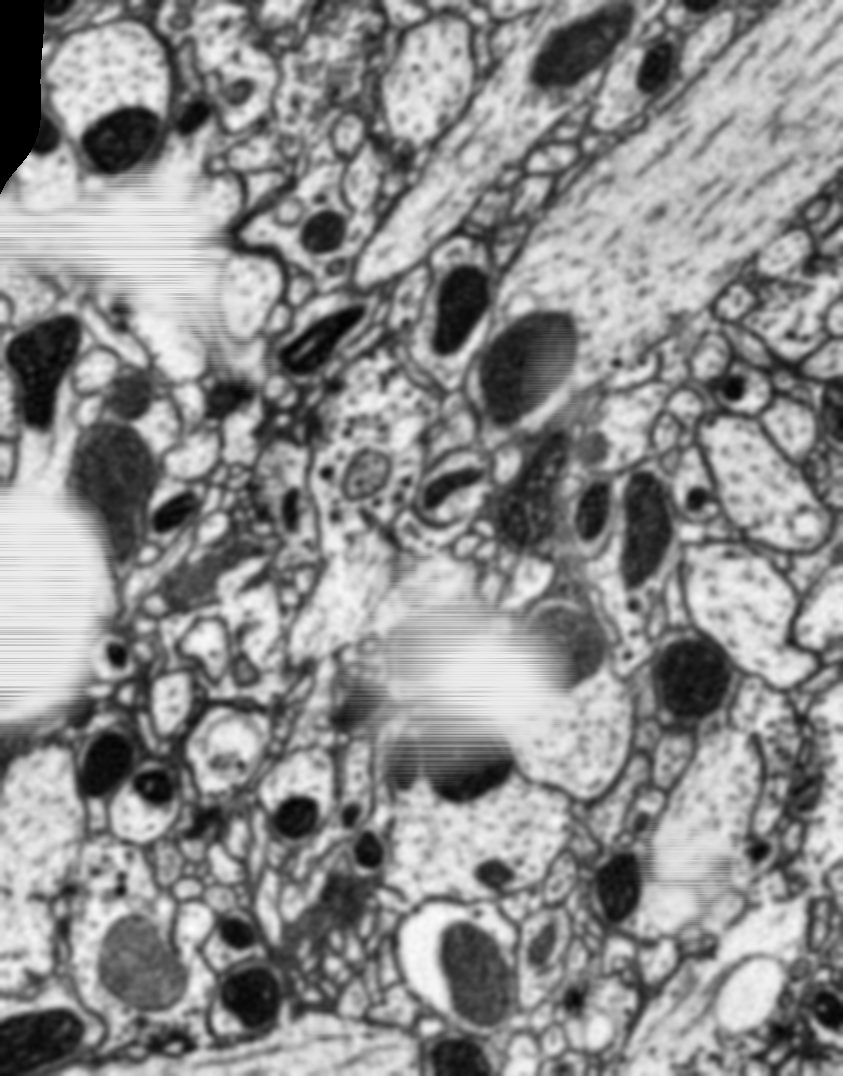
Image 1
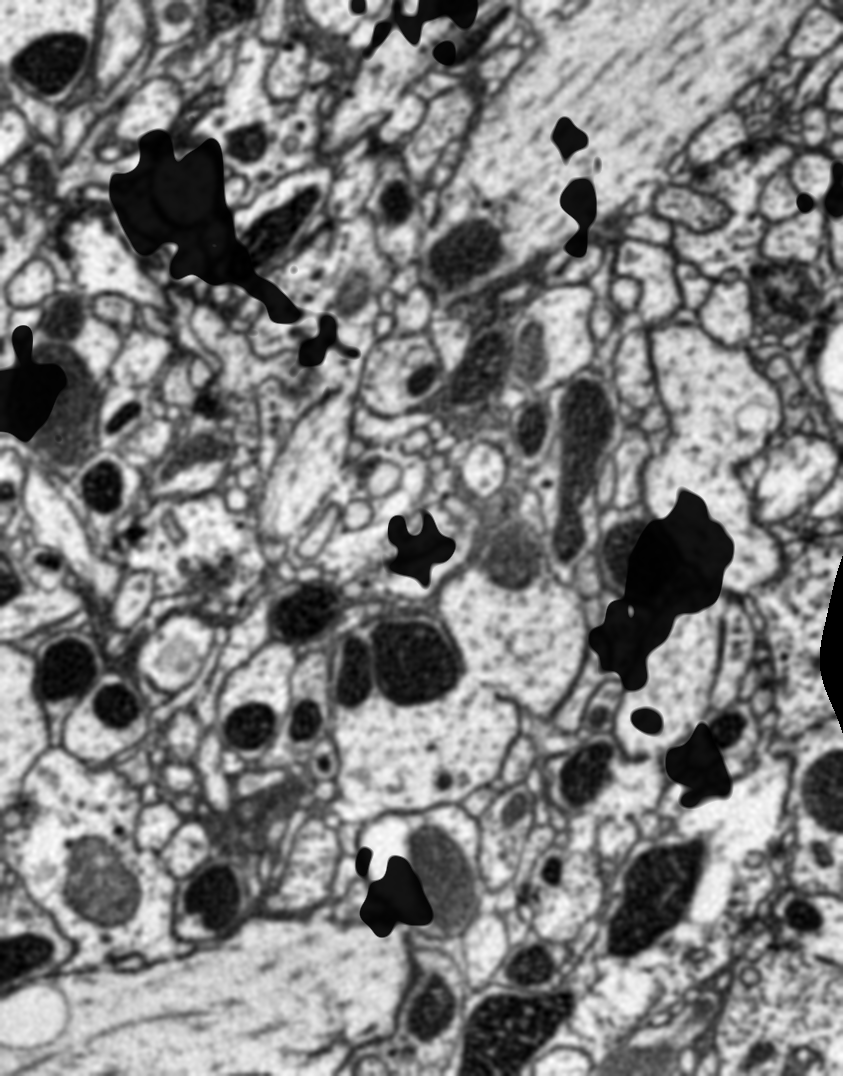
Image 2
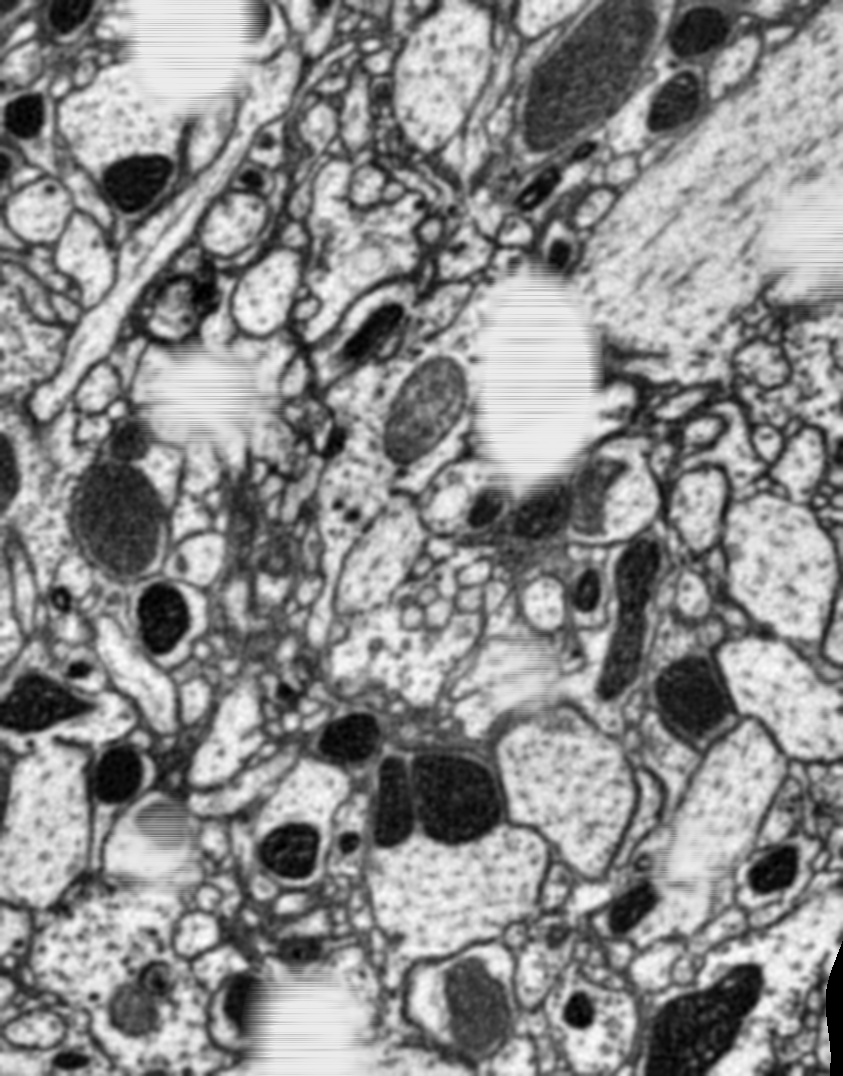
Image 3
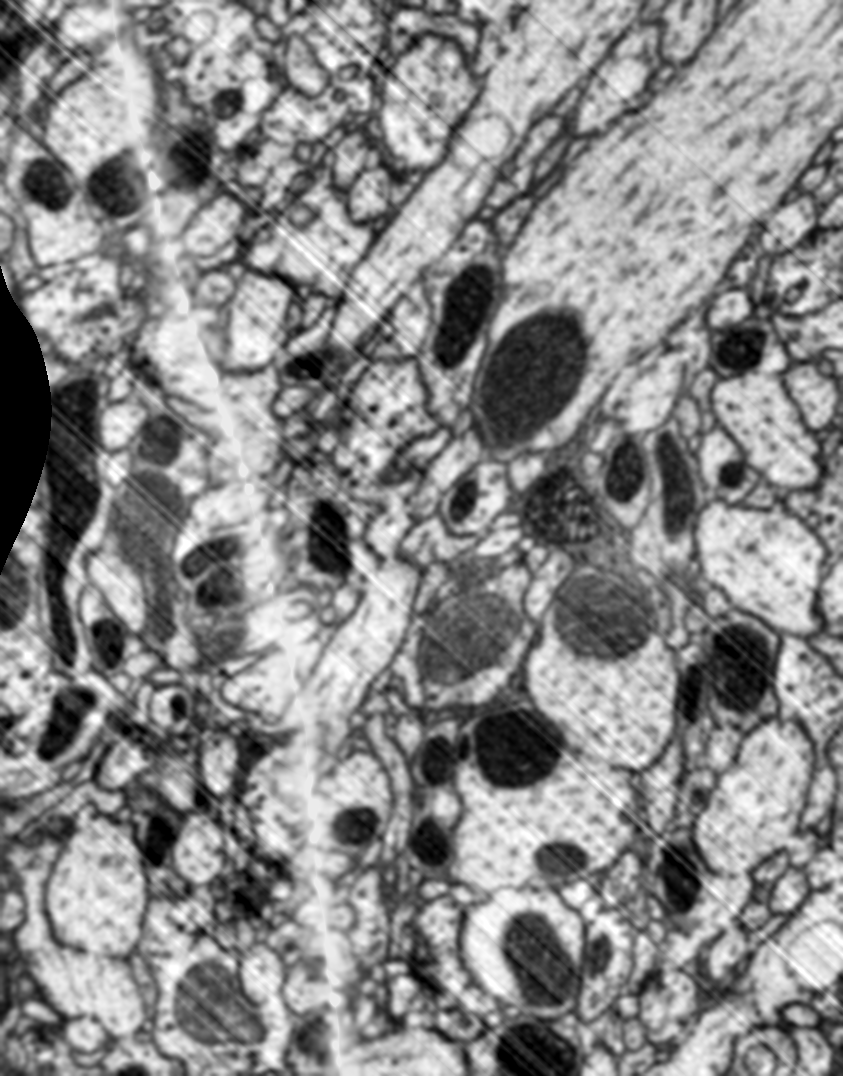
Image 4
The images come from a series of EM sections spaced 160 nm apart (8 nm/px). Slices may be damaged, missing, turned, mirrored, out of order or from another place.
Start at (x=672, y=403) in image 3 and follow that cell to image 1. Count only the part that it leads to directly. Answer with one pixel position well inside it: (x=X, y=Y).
(x=640, y=373)

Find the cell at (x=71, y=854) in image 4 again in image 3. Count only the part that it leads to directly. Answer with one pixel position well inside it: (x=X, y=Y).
(x=45, y=845)

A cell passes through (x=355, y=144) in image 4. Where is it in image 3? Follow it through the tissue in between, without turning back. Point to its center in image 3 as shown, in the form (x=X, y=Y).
(x=357, y=124)

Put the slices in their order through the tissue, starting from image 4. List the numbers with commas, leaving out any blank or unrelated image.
4, 1, 2, 3

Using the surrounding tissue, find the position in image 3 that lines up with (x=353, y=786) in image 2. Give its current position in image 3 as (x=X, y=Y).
(x=384, y=920)

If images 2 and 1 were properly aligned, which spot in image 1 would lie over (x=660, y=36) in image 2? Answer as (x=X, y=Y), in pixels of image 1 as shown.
(x=740, y=140)

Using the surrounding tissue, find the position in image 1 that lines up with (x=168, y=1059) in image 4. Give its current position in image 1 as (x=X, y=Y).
(x=83, y=1015)

